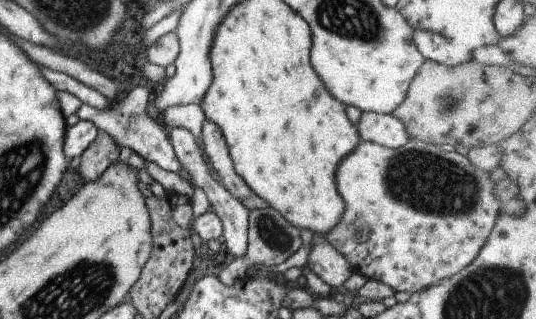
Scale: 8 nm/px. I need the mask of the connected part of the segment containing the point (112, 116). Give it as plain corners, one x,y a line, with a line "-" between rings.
147,85
131,89
120,101
107,105
105,109
97,109
82,103
76,111
79,120
89,120
96,128
101,129
106,135
121,147
127,147
137,153
144,161
155,163
163,171
178,173
179,161
167,139
166,128
156,116
148,114
149,91

